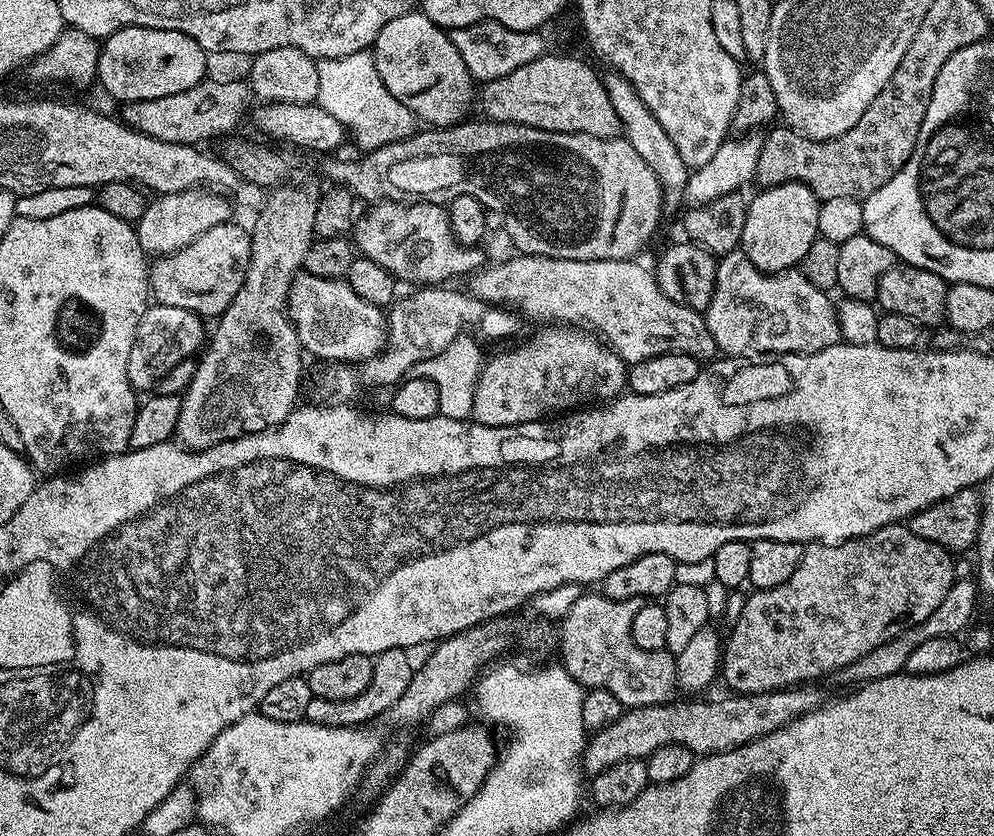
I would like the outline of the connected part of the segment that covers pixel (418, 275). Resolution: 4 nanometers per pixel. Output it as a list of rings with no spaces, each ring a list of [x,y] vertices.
[[[381,200],[373,203],[369,208],[372,209],[361,220],[359,217],[355,221],[355,247],[358,249],[359,255],[378,262],[378,266],[385,268],[391,276],[396,277],[397,281],[409,280],[412,286],[440,286],[451,281],[448,280],[451,276],[465,275],[464,277],[467,277],[473,270],[481,267],[479,252],[481,249],[476,246],[462,245],[454,239],[448,227],[447,211],[441,205],[427,202]]]

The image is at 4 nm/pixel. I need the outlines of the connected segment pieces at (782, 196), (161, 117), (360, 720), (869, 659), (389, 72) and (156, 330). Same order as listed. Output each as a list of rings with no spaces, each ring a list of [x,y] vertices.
[[[783,184],[782,186],[774,186],[773,188],[766,188],[757,191],[757,196],[754,195],[748,201],[748,209],[746,210],[746,226],[742,226],[742,238],[740,239],[740,248],[746,254],[746,258],[750,258],[752,265],[760,272],[765,274],[775,274],[778,272],[787,272],[795,269],[801,258],[806,254],[806,250],[810,250],[810,246],[816,241],[820,235],[818,230],[818,210],[821,206],[821,201],[816,199],[815,194],[806,186],[801,184]]]
[[[199,80],[190,90],[182,94],[166,94],[166,98],[149,100],[130,100],[123,105],[123,123],[135,130],[144,132],[150,138],[175,144],[203,145],[203,140],[214,134],[228,132],[240,120],[240,111],[244,108],[245,89],[236,80]]]
[[[391,648],[385,652],[379,652],[374,657],[374,675],[370,678],[370,686],[358,694],[358,698],[346,698],[342,702],[330,702],[330,698],[318,698],[313,696],[310,706],[306,706],[304,720],[310,724],[326,726],[327,728],[354,728],[364,726],[367,720],[376,720],[383,717],[402,698],[406,686],[410,686],[410,678],[414,671],[414,663],[407,651],[403,648]]]
[[[964,578],[955,580],[950,586],[946,598],[942,598],[941,604],[938,605],[938,610],[934,610],[934,614],[930,614],[930,618],[926,618],[926,622],[918,622],[918,626],[910,626],[910,630],[902,630],[902,634],[890,638],[890,642],[882,642],[882,646],[874,646],[874,650],[870,650],[870,654],[862,654],[862,658],[837,669],[834,679],[840,684],[859,686],[874,682],[878,678],[896,676],[899,672],[905,671],[907,658],[925,640],[942,636],[959,637],[972,624],[970,623],[972,611],[976,608],[976,596],[978,597],[977,585],[971,579],[969,580],[964,580]]]
[[[413,10],[402,14],[402,18],[390,18],[390,22],[378,30],[378,38],[370,51],[387,90],[412,111],[417,121],[425,120],[425,125],[447,128],[449,124],[461,123],[469,115],[473,76],[468,72],[466,62],[462,60],[462,54],[455,48],[449,33],[439,28],[423,11]]]
[[[165,304],[149,306],[144,311],[144,317],[138,322],[134,346],[130,346],[128,377],[132,387],[137,390],[155,389],[158,378],[162,378],[162,374],[174,370],[178,362],[193,359],[201,351],[206,340],[204,324],[205,321],[201,317],[190,310],[182,310],[178,306]]]

